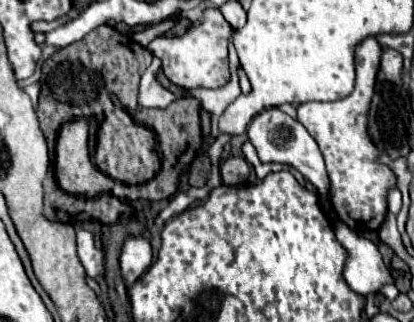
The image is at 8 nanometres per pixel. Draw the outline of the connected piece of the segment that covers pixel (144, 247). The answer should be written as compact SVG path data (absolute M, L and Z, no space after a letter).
M130 235L122 243L120 269L126 287L130 287L152 263L152 245L146 235Z

